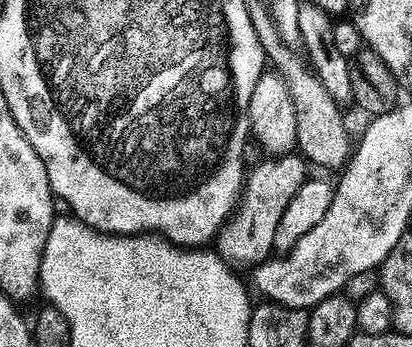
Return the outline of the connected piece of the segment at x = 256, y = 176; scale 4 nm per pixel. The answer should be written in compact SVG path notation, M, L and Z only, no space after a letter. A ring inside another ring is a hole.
M288 154L278 158L267 158L264 164L259 164L252 172L250 169L246 173L241 199L233 215L217 233L217 251L227 265L236 269L254 269L272 255L277 222L281 222L281 214L285 214L285 208L289 206L293 196L309 179L307 169L309 164L303 156Z

